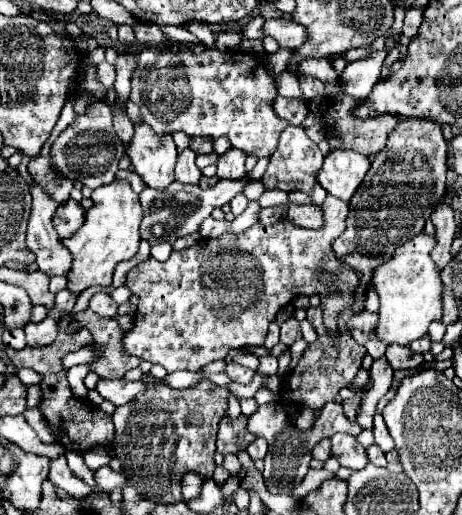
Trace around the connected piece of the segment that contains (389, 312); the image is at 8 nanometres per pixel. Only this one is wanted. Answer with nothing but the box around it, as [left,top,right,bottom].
[372,234,442,344]

